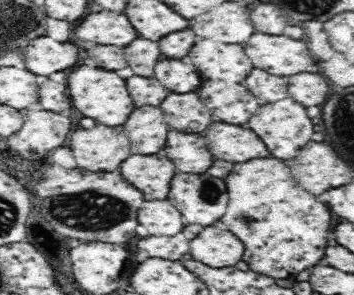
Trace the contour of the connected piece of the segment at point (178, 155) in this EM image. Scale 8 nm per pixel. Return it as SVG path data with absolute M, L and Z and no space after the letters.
M171 130L167 136L165 152L171 158L175 172L203 174L213 164L213 156L207 150L205 138L199 134Z

